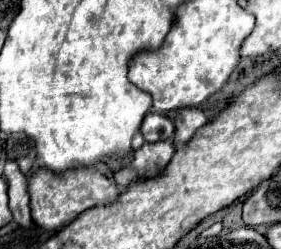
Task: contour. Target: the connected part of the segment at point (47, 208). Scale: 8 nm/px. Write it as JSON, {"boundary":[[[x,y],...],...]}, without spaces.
{"boundary":[[[95,168],[71,170],[63,176],[51,174],[49,170],[35,170],[33,176],[29,178],[29,196],[31,196],[33,222],[43,230],[59,230],[63,228],[63,224],[67,226],[81,212],[97,204],[115,202],[119,198],[119,188],[111,178],[107,178]]]}

